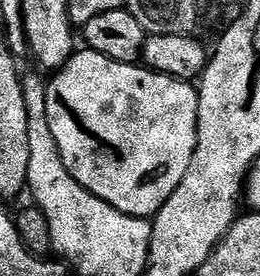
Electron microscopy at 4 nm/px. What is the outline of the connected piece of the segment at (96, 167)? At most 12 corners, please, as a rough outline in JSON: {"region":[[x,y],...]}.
{"region":[[87,48],[51,77],[68,175],[124,215],[164,207],[197,88]]}

